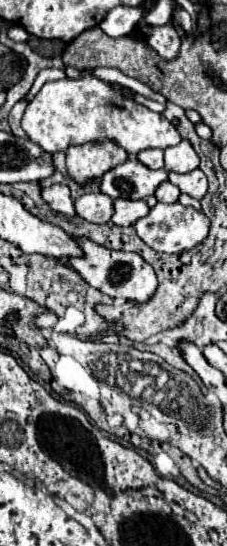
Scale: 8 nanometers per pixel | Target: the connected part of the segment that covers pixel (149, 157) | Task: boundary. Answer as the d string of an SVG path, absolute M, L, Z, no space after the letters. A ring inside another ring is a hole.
M150 148L150 150L142 150L138 156L136 156L144 166L152 168L152 170L158 170L158 168L164 168L164 152L160 148Z

